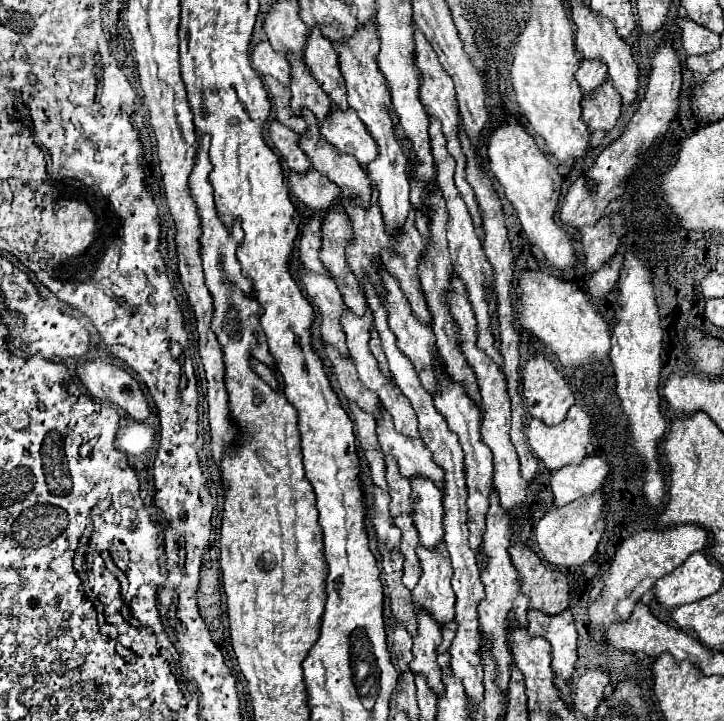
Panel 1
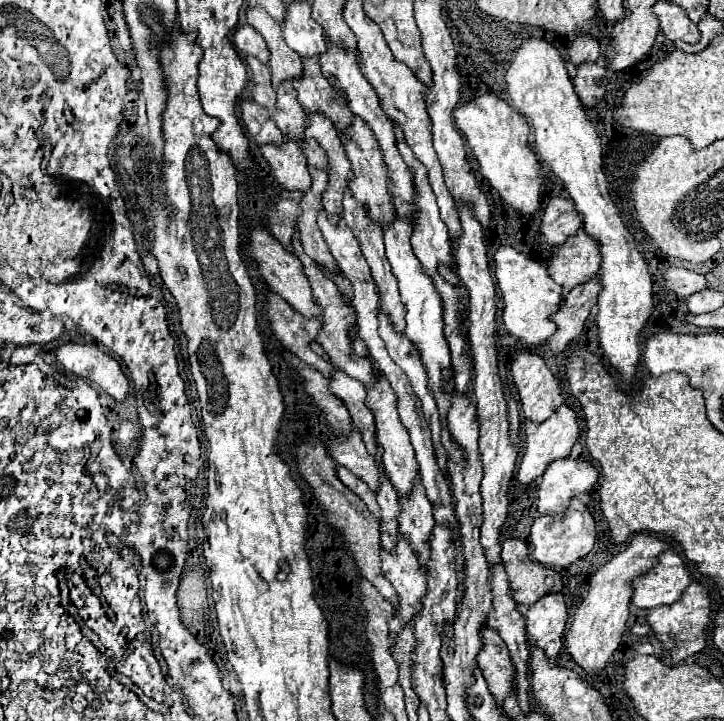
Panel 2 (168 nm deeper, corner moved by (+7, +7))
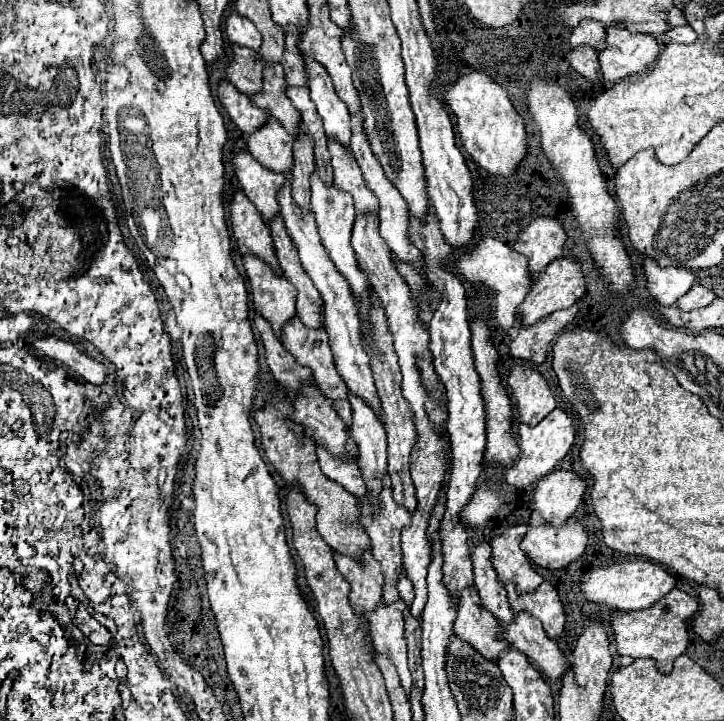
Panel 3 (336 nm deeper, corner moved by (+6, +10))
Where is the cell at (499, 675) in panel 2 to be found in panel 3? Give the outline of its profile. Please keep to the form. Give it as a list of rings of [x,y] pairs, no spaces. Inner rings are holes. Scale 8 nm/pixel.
[[[474,585],[460,591],[460,607],[454,621],[454,633],[474,645],[478,653],[494,661],[502,651],[508,649],[506,641],[498,639],[496,617],[486,611]]]

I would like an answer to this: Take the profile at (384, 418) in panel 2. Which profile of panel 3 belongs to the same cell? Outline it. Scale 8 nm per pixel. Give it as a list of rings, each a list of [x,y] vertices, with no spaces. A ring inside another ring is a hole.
[[[286,173],[286,181],[278,189],[278,205],[280,205],[280,213],[284,217],[284,227],[300,255],[300,261],[302,261],[308,277],[314,281],[314,287],[322,295],[326,327],[328,327],[326,333],[330,335],[330,347],[334,353],[336,369],[342,375],[342,379],[346,381],[348,389],[354,395],[368,401],[368,405],[378,413],[378,397],[374,397],[374,379],[370,377],[370,361],[366,361],[366,351],[362,349],[362,339],[358,333],[360,319],[358,319],[358,311],[356,311],[356,305],[352,299],[352,291],[348,287],[348,281],[334,269],[334,263],[330,261],[330,257],[326,257],[326,249],[322,249],[322,245],[320,245],[314,213],[312,211],[304,213],[302,209],[298,209],[298,203],[292,199],[292,173]]]

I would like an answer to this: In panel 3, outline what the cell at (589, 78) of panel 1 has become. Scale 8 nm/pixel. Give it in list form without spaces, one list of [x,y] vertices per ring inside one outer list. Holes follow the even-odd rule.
[[[582,19],[578,23],[578,27],[570,35],[570,45],[572,47],[590,45],[590,47],[594,47],[598,51],[606,49],[606,25],[602,25],[598,21]]]

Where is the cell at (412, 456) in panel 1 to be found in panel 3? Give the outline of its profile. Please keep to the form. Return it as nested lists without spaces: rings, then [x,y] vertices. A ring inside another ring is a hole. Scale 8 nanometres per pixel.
[[[292,317],[288,323],[282,325],[280,341],[286,347],[286,351],[290,355],[294,355],[296,363],[300,363],[302,367],[308,367],[312,371],[314,385],[320,389],[320,393],[326,399],[332,401],[338,417],[342,417],[342,421],[350,425],[352,413],[350,413],[350,403],[348,403],[348,387],[334,367],[334,357],[332,357],[332,351],[330,351],[330,345],[328,345],[328,333],[324,329],[310,329],[300,321],[300,317]]]

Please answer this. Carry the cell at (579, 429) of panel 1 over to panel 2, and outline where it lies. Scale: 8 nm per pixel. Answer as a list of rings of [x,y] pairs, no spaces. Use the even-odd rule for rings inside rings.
[[[563,404],[555,410],[553,416],[549,416],[545,422],[535,424],[531,420],[523,422],[523,432],[525,432],[525,452],[523,452],[523,460],[517,472],[517,480],[519,482],[533,482],[537,476],[541,476],[545,472],[545,468],[557,460],[557,458],[567,458],[571,454],[573,444],[579,440],[579,424],[577,424],[577,416],[575,412]]]

